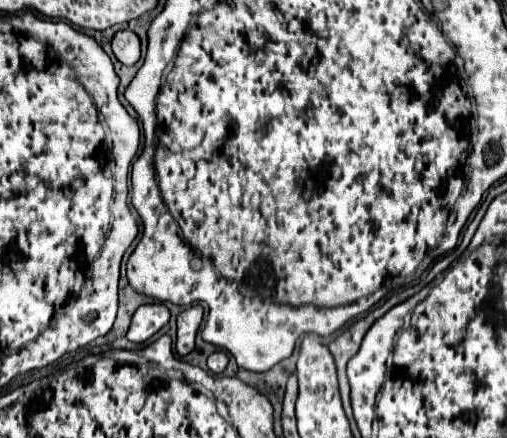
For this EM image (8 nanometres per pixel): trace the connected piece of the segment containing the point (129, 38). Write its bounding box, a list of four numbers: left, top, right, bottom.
[112,30,140,66]

